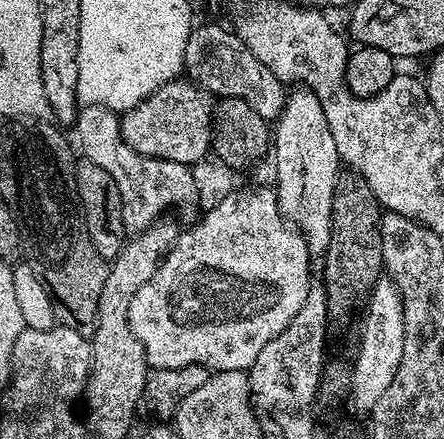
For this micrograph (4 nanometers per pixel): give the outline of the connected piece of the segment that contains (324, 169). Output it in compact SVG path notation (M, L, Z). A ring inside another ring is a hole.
M293 88L288 93L282 115L274 123L274 157L276 153L276 185L274 192L280 214L285 221L300 230L308 242L308 252L323 255L332 238L332 208L334 191L342 172L342 155L330 135L326 111L309 89Z

